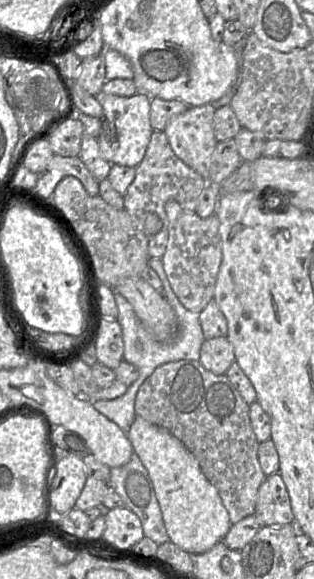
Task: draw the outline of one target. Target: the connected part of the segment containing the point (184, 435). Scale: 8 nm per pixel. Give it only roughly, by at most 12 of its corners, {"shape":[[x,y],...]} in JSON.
{"shape":[[198,360],[157,367],[136,416],[169,431],[232,525],[266,477],[249,407]]}

